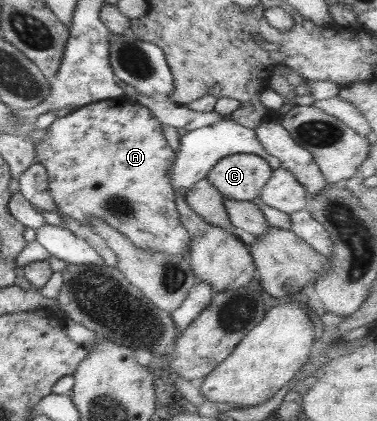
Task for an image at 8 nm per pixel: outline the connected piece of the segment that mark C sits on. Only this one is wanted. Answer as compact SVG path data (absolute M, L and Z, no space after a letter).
M239 153L224 156L206 174L206 179L231 200L252 201L271 178L270 164L260 156Z

